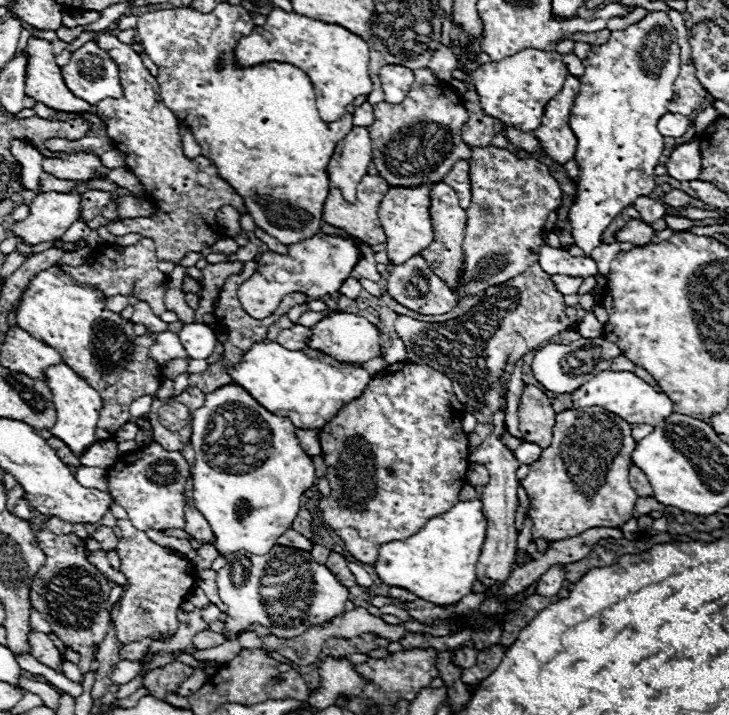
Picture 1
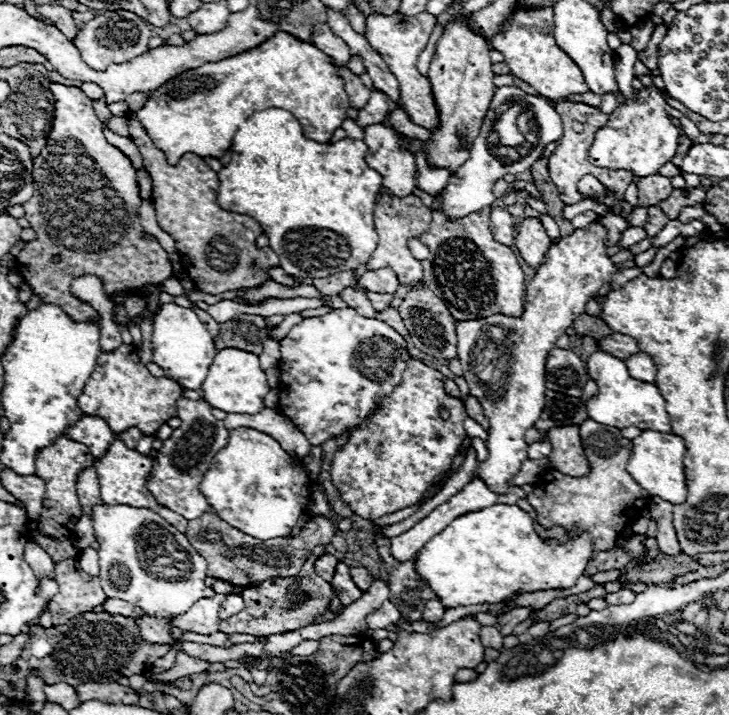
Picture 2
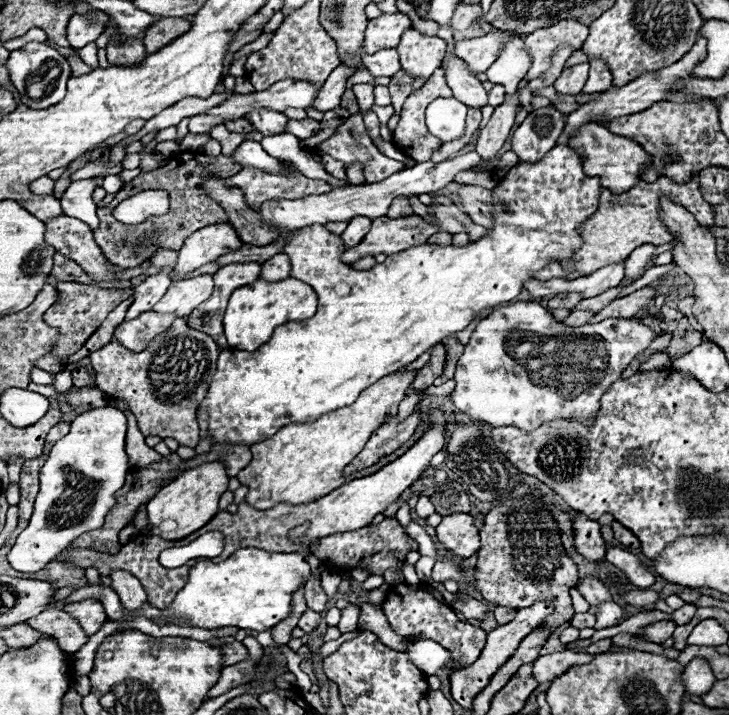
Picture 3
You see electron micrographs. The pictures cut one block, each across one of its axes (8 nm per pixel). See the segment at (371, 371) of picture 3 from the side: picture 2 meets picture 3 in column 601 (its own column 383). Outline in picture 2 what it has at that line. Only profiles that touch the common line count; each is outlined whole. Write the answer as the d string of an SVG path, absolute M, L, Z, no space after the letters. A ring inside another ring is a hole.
M266 108L266 110L256 110L244 122L240 122L232 138L230 152L232 152L232 162L218 172L218 178L220 178L218 204L228 212L238 212L238 214L246 214L254 218L262 226L266 236L270 238L270 248L278 254L282 268L290 276L328 278L330 274L352 270L368 262L370 254L376 250L376 244L378 244L378 236L374 228L374 208L376 208L376 198L384 190L384 186L382 186L382 176L376 170L372 170L364 160L364 154L368 152L368 146L364 144L364 140L344 138L336 144L320 144L320 142L304 138L298 120L288 110ZM304 228L332 230L346 240L350 250L346 252L334 250L334 252L342 252L342 256L332 258L330 266L300 268L288 258L284 248L284 236L288 232L298 232Z

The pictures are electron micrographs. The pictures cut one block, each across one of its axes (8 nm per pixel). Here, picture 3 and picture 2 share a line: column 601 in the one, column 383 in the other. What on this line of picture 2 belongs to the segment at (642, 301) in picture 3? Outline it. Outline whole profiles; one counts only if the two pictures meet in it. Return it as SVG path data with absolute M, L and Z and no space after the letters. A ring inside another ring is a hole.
M388 308L388 310L380 310L378 312L378 318L380 320L384 320L384 322L388 322L396 332L400 332L400 336L408 336L408 330L404 328L404 322L402 322L402 318L400 318L400 314L398 314L398 310L394 310L394 308Z

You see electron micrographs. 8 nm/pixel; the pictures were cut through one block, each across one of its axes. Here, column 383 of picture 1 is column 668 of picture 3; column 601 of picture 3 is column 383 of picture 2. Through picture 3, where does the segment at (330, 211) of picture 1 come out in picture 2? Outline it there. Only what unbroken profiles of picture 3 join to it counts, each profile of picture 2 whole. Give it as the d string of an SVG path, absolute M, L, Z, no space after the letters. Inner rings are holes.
M384 194L380 198L380 202L376 204L376 212L374 212L374 226L376 226L376 234L378 234L378 246L372 252L370 260L366 262L368 270L380 270L380 268L390 268L396 278L400 278L402 286L414 286L416 282L422 280L422 264L420 260L416 260L406 242L408 238L420 236L422 232L426 232L430 228L432 222L432 210L428 206L422 204L422 200L418 196L390 196Z

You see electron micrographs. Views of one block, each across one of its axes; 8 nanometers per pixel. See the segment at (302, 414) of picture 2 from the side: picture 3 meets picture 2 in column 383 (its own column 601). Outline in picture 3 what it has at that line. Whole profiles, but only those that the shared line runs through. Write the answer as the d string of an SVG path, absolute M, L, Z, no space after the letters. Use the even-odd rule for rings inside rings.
M536 302L500 306L500 316L494 316L494 312L486 316L466 344L454 374L456 390L452 392L452 402L472 420L494 428L516 426L532 432L554 420L576 420L584 426L592 426L600 410L600 398L654 338L658 338L658 334L644 326L638 318L606 318L598 324L566 326L558 322L550 310Z

